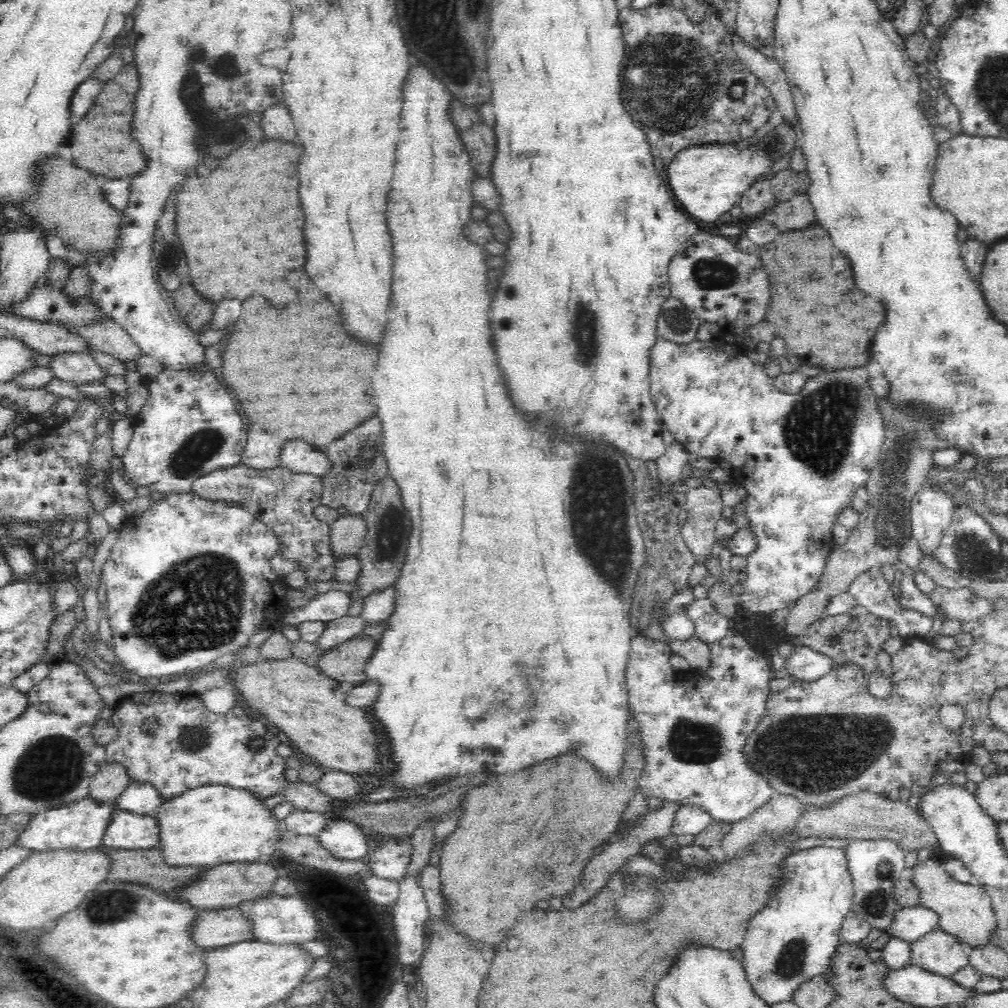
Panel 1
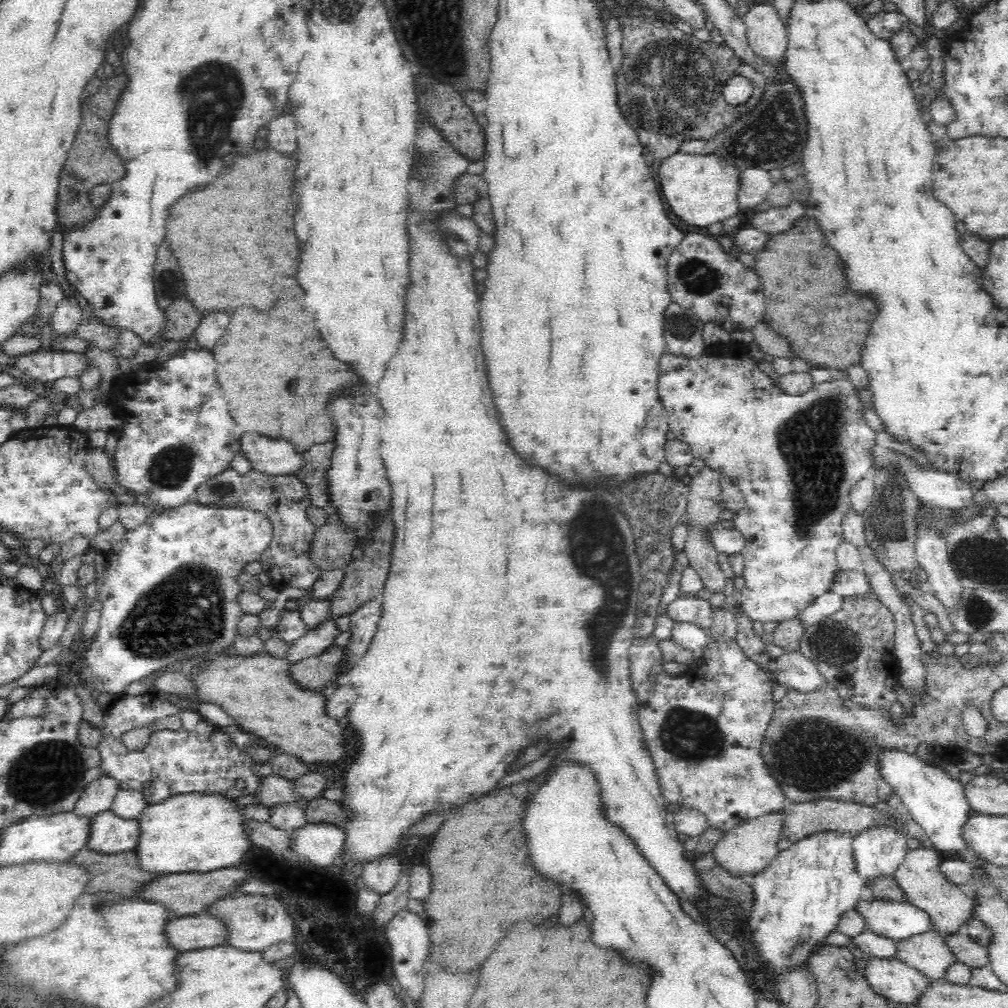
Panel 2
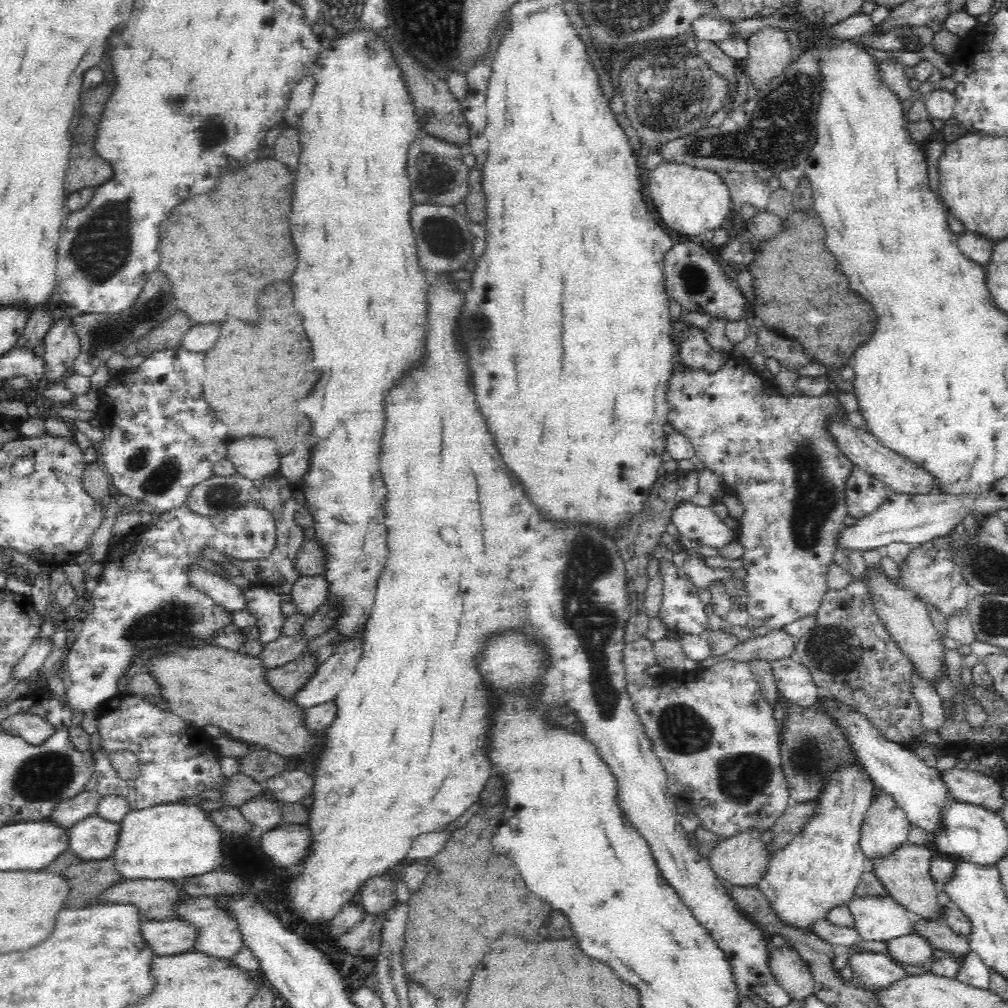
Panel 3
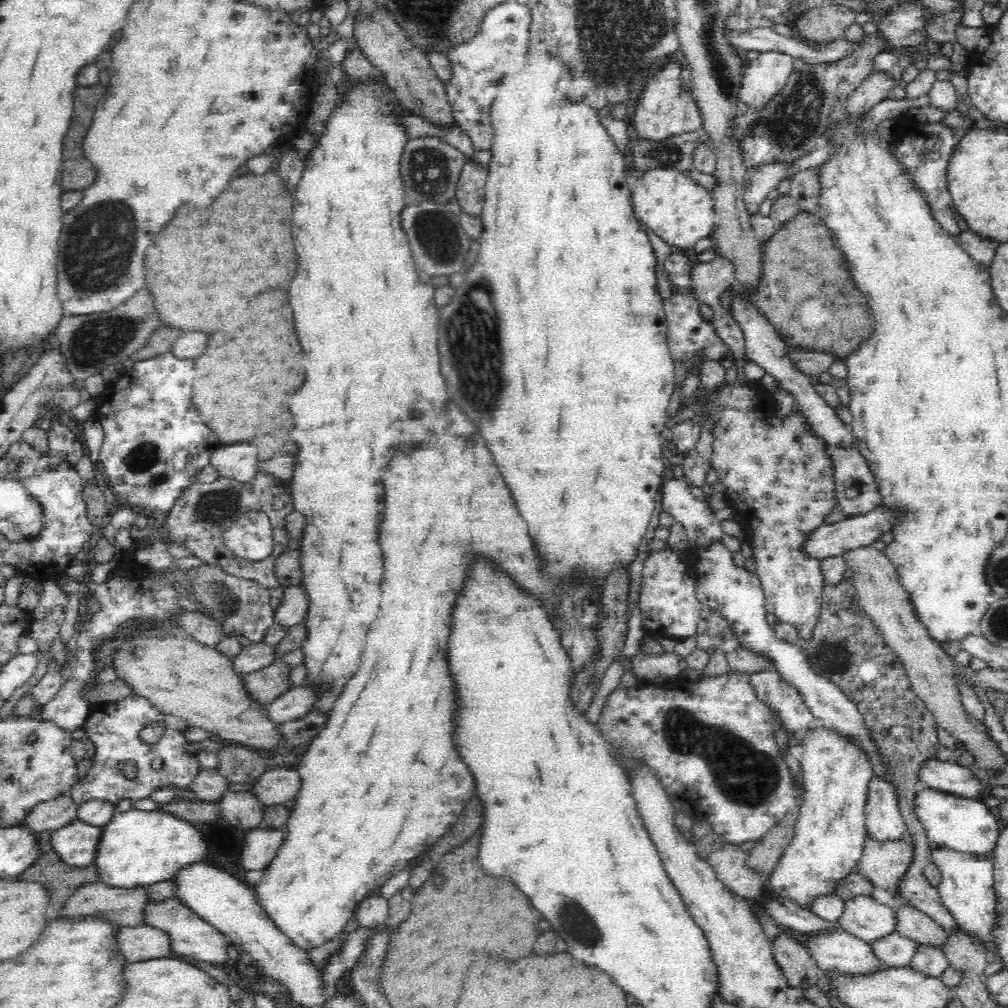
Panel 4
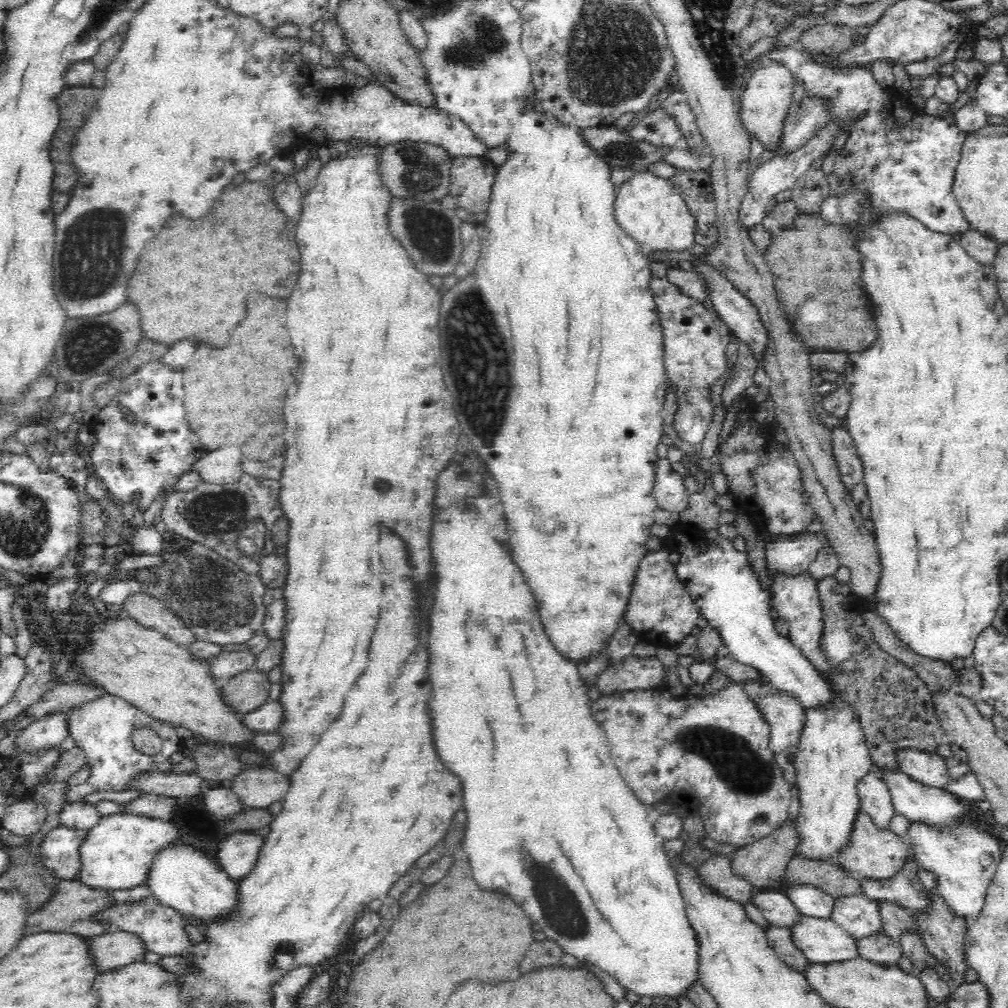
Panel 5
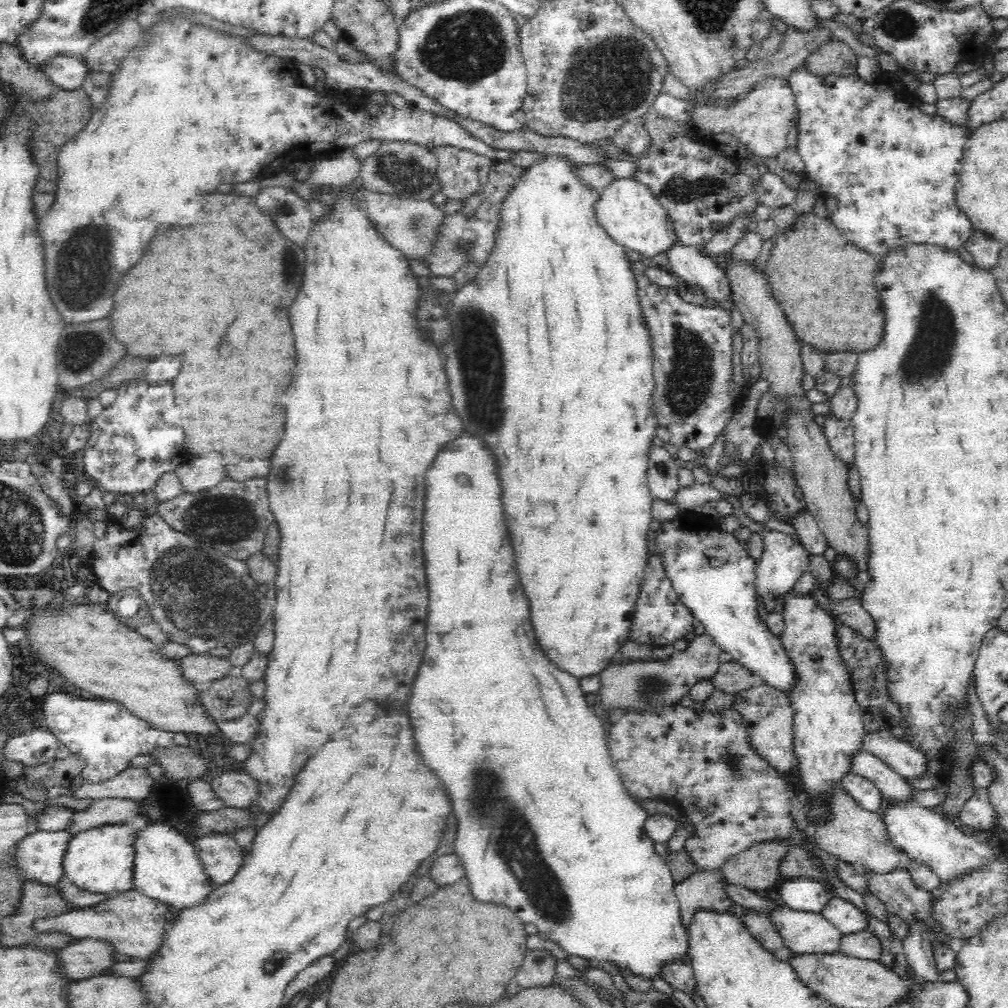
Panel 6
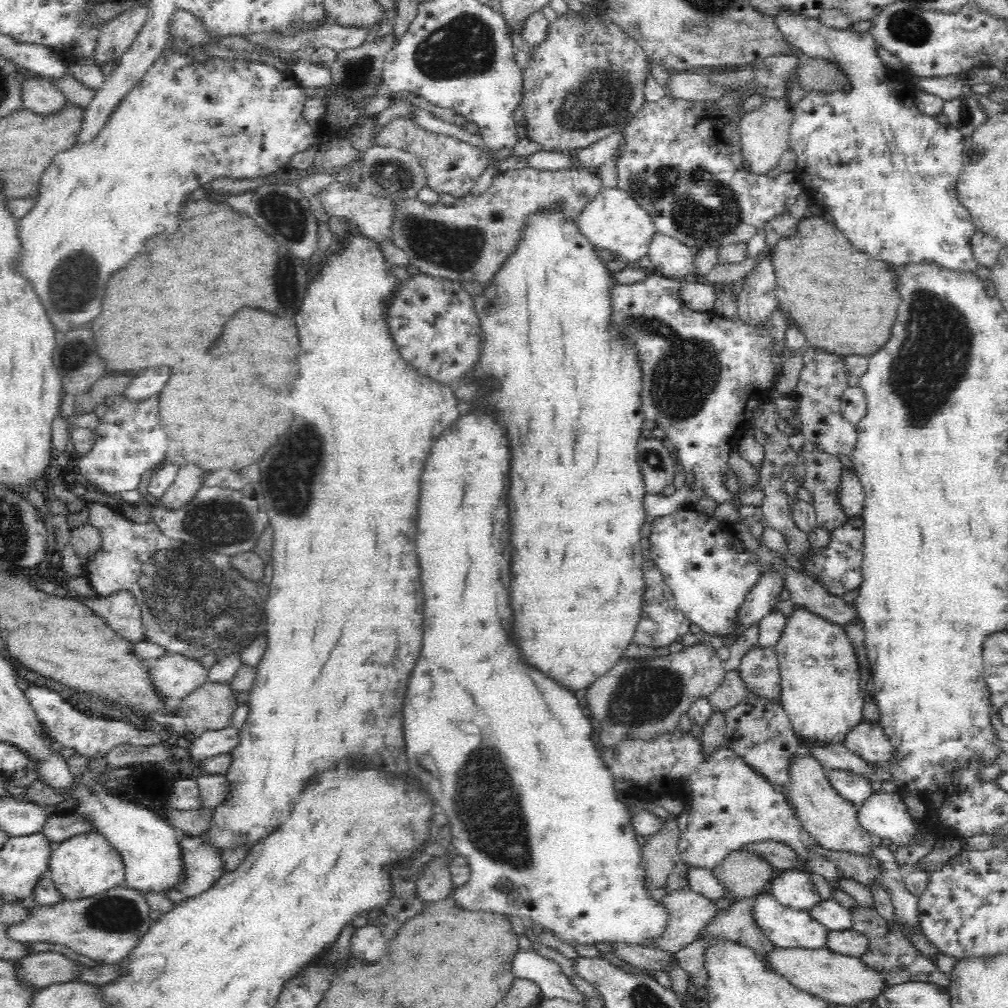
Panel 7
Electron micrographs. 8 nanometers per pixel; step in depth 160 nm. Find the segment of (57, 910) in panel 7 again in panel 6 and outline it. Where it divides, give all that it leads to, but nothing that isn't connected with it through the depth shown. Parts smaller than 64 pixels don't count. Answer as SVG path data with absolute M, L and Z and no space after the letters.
M134 888L122 893L110 900L104 900L92 908L75 908L66 914L56 918L42 918L36 920L34 927L38 931L56 929L62 933L68 933L76 940L100 939L110 941L116 945L118 953L130 956L133 959L146 960L156 956L160 946L166 940L166 930L169 924L166 922L168 908L165 904L143 896Z

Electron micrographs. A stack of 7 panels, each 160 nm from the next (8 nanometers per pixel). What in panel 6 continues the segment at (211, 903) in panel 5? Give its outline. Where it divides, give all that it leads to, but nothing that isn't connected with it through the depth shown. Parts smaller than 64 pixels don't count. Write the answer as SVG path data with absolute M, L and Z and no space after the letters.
M144 821L136 838L136 866L134 866L134 889L147 898L159 900L178 911L196 908L217 890L216 883L206 873L204 863L197 854L196 845L188 843L186 838L174 828L164 824Z

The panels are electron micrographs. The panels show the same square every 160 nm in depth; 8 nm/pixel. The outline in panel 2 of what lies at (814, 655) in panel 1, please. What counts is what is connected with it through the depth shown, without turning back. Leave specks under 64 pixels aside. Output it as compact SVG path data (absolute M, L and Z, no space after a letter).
M800 650L785 652L774 661L776 670L773 672L773 679L787 689L794 688L803 693L810 693L825 681L818 664L804 656Z

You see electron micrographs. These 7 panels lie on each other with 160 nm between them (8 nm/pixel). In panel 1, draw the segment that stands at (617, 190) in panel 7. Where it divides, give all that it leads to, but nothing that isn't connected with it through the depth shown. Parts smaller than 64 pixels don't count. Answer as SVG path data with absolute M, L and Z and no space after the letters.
M752 136L741 143L694 145L678 152L665 170L671 190L688 214L700 221L716 223L722 214L736 206L754 182L765 177L769 181L773 177L776 158L772 149L758 145L756 139Z

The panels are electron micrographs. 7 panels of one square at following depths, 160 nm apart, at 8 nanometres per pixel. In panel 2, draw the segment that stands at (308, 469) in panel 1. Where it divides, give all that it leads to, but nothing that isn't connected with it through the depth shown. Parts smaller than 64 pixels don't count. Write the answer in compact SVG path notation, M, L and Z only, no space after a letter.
M244 434L242 451L252 461L252 470L267 475L294 475L304 470L304 455L294 444L284 440L268 440L258 434Z

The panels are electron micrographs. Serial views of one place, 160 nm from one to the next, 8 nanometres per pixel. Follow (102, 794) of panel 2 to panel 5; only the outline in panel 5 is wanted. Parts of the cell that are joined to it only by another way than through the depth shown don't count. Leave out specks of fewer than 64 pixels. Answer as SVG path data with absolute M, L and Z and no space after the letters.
M34 800L16 802L6 812L3 828L16 836L27 837L47 828L48 816L48 809L44 807L44 804Z

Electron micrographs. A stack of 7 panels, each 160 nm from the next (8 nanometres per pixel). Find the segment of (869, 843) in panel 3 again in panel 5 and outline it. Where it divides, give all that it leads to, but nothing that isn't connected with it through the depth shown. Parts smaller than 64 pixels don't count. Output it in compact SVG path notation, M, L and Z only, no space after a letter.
M871 772L858 782L858 793L861 810L870 816L876 828L888 831L890 819L897 814L889 785L879 774Z

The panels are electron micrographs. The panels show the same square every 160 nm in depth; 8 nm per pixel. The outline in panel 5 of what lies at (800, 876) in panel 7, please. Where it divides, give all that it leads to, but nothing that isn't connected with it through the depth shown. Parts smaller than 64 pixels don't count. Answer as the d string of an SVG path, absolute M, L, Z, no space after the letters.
M789 885L786 896L794 902L803 916L823 918L824 920L828 920L832 916L835 899L815 886Z

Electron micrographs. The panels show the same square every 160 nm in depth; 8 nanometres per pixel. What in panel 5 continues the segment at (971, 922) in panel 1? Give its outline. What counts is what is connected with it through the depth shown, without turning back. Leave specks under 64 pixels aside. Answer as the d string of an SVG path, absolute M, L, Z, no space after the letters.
M860 810L857 824L852 832L852 846L848 850L838 852L836 863L842 866L851 875L857 876L862 883L862 879L886 881L892 878L897 872L902 870L909 854L909 845L900 836L890 830L882 831L872 823L870 816Z

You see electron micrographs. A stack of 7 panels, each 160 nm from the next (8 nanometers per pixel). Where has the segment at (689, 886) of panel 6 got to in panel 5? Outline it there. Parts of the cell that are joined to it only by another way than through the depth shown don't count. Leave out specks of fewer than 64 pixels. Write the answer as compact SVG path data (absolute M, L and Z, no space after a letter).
M712 854L698 866L698 873L702 875L704 883L717 890L719 894L742 904L752 902L753 889L756 887L744 877L734 873L730 855Z

